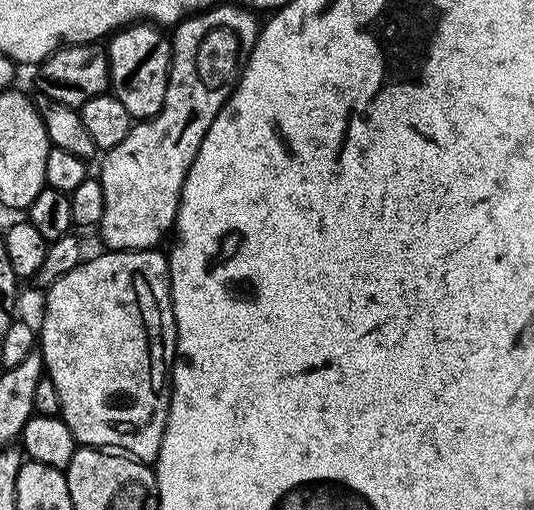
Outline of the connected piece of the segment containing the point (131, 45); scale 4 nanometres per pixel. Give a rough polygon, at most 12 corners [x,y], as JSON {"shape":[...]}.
{"shape":[[149,22],[106,45],[110,89],[133,120],[163,109],[173,46]]}

